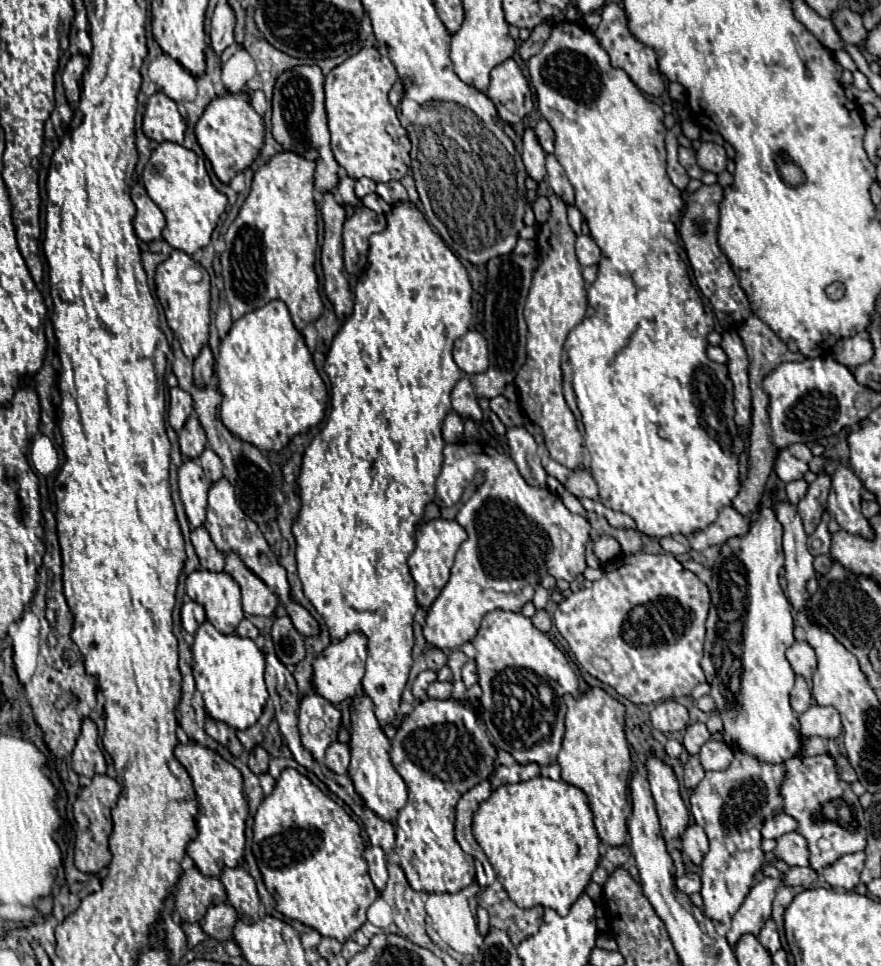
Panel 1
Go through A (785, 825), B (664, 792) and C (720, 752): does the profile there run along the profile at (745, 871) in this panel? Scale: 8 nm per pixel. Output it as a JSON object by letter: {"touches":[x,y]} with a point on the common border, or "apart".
{"A":{"touches":[764,821]},"B":{"touches":[689,811]},"C":{"touches":[726,768]}}

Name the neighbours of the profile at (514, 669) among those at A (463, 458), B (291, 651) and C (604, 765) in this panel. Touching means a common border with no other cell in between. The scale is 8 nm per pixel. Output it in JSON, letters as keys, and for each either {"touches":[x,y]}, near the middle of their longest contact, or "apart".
{"A":{"touches":[490,612]},"B":"apart","C":{"touches":[564,721]}}

